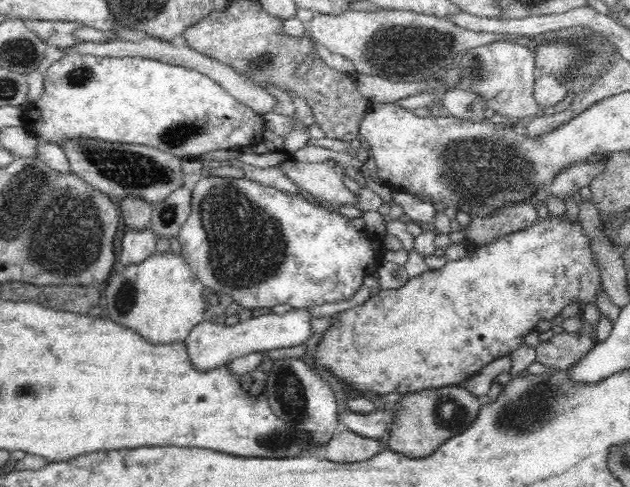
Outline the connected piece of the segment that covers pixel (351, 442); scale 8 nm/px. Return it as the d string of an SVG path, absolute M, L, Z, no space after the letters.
M341 428L325 444L324 458L337 463L362 462L376 456L384 448L384 440L366 438Z

